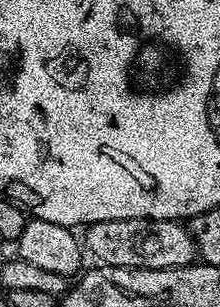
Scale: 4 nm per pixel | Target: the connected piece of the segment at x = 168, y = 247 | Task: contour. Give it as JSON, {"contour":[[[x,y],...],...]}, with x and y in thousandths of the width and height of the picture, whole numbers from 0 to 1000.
{"contour":[[[523,713],[395,730],[373,792],[441,860],[482,870],[641,870],[773,876],[864,870],[895,853],[900,821],[850,736],[791,713]]]}

